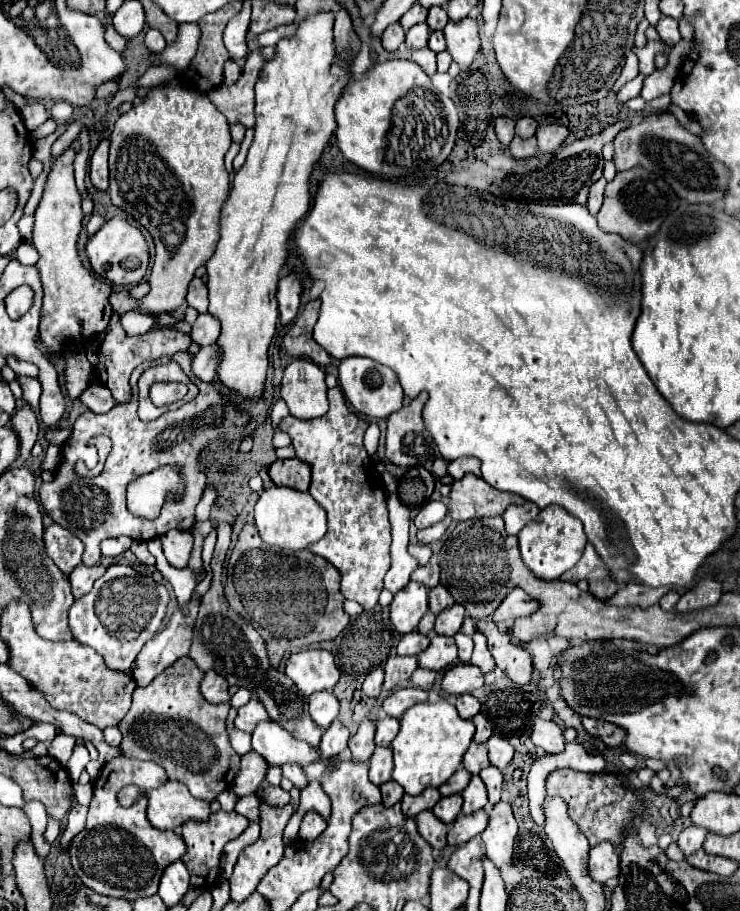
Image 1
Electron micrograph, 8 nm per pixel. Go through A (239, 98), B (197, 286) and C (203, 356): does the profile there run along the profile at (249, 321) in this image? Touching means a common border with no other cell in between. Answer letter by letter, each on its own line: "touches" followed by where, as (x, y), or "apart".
A: touches (254, 93)
B: touches (208, 295)
C: touches (216, 360)

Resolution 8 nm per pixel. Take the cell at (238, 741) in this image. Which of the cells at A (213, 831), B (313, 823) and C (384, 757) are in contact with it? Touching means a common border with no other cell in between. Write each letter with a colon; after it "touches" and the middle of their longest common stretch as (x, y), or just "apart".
A: apart
B: apart
C: apart

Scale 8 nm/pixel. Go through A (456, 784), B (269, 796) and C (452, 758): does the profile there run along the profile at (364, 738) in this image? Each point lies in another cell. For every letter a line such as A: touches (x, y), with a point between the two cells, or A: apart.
A: apart
B: apart
C: apart

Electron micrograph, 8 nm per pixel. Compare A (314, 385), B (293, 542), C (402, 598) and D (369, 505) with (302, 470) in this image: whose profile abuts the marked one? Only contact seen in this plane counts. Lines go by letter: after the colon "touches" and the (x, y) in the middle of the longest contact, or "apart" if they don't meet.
A: apart
B: touches (290, 487)
C: apart
D: touches (309, 467)

